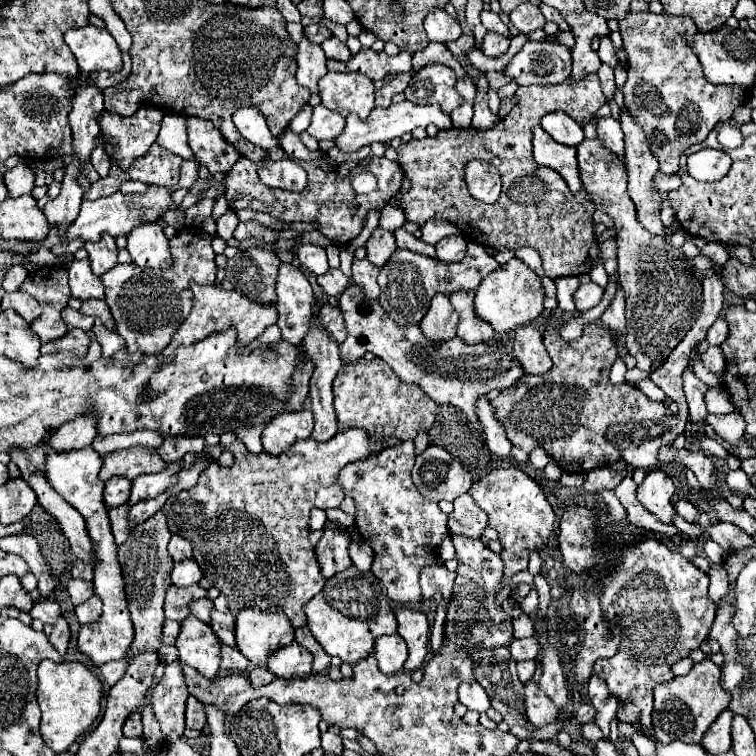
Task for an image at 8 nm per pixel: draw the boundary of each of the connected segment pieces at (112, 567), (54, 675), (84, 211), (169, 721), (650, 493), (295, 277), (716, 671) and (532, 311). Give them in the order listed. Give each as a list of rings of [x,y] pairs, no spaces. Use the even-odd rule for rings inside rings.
[[[84,447],[78,451],[48,449],[48,455],[46,455],[46,479],[84,517],[88,535],[92,539],[94,593],[102,599],[102,615],[98,621],[82,625],[78,633],[78,647],[86,657],[92,659],[94,665],[122,659],[128,653],[128,647],[134,639],[134,627],[130,621],[130,611],[128,611],[126,593],[124,593],[122,569],[116,557],[116,543],[110,531],[108,507],[104,505],[104,481],[98,477],[100,469],[102,469],[102,457],[92,447]]]
[[[42,661],[38,665],[36,697],[42,709],[42,719],[40,719],[42,739],[54,753],[64,753],[96,721],[102,701],[102,683],[82,663]]]
[[[148,185],[146,193],[120,193],[120,191],[116,191],[114,195],[100,197],[96,201],[82,201],[80,215],[76,217],[72,227],[68,227],[66,239],[60,239],[56,235],[56,231],[50,229],[50,235],[46,237],[46,241],[44,243],[36,243],[36,249],[40,249],[40,247],[48,247],[50,249],[54,245],[66,245],[68,241],[72,241],[76,237],[82,237],[84,241],[96,241],[102,233],[110,233],[112,237],[128,235],[128,231],[132,231],[136,225],[158,221],[166,211],[174,211],[174,209],[180,209],[180,205],[176,205],[172,201],[172,187]]]
[[[176,659],[166,665],[162,679],[152,687],[150,701],[166,741],[180,739],[184,735],[184,711],[188,695],[190,693],[186,689],[182,663]]]
[[[650,471],[642,481],[642,485],[638,485],[638,501],[662,523],[672,523],[674,493],[676,493],[676,487],[664,471]]]
[[[280,265],[278,285],[278,327],[282,339],[290,345],[300,345],[306,337],[310,319],[314,315],[314,293],[308,279],[294,265]]]
[[[710,659],[694,663],[688,675],[676,677],[654,687],[654,737],[662,743],[670,743],[676,739],[680,739],[682,743],[700,743],[708,727],[716,721],[716,717],[724,709],[728,709],[728,703],[730,695],[720,687],[720,667]]]
[[[512,259],[502,269],[488,275],[474,291],[474,313],[478,319],[492,325],[498,333],[508,333],[520,325],[534,321],[542,313],[544,303],[544,287],[540,277],[526,267],[520,259]]]

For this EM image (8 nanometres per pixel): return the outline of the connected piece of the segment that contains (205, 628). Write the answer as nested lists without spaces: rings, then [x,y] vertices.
[[[194,615],[182,621],[176,647],[180,651],[180,661],[200,671],[206,679],[214,679],[220,671],[220,639],[214,635],[212,627]]]

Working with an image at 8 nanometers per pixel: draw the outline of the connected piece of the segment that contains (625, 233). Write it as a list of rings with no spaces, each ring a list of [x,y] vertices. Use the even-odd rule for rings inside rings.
[[[584,139],[578,147],[580,181],[596,209],[606,211],[616,223],[618,283],[626,293],[626,349],[636,357],[636,367],[652,373],[690,331],[702,311],[702,277],[682,249],[668,243],[668,235],[650,235],[636,219],[636,209],[626,193],[626,167],[606,151],[598,139]]]

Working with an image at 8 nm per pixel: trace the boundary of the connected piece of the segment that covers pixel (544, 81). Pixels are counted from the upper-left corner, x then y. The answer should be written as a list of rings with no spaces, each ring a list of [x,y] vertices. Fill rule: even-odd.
[[[526,41],[506,71],[518,85],[558,85],[568,79],[572,67],[570,49],[556,43]]]

